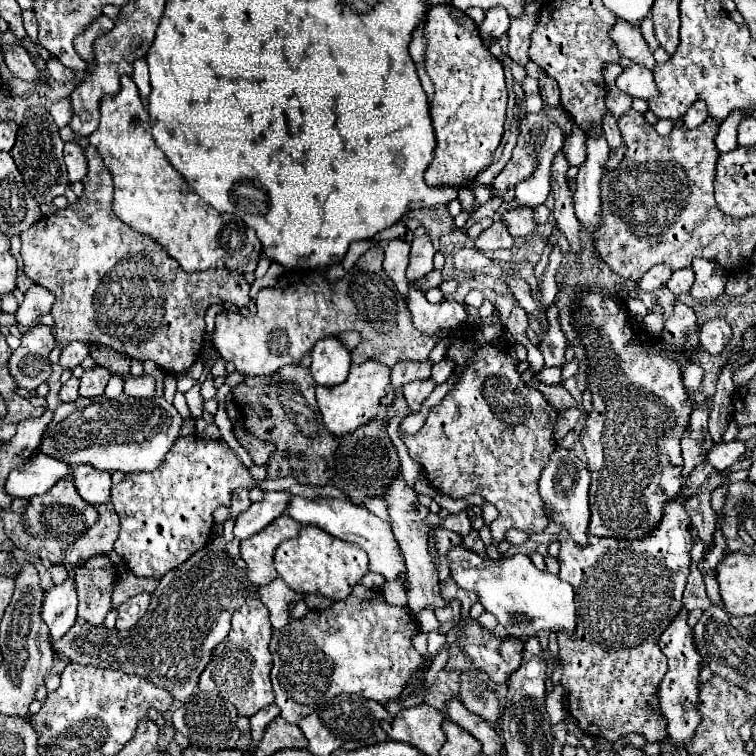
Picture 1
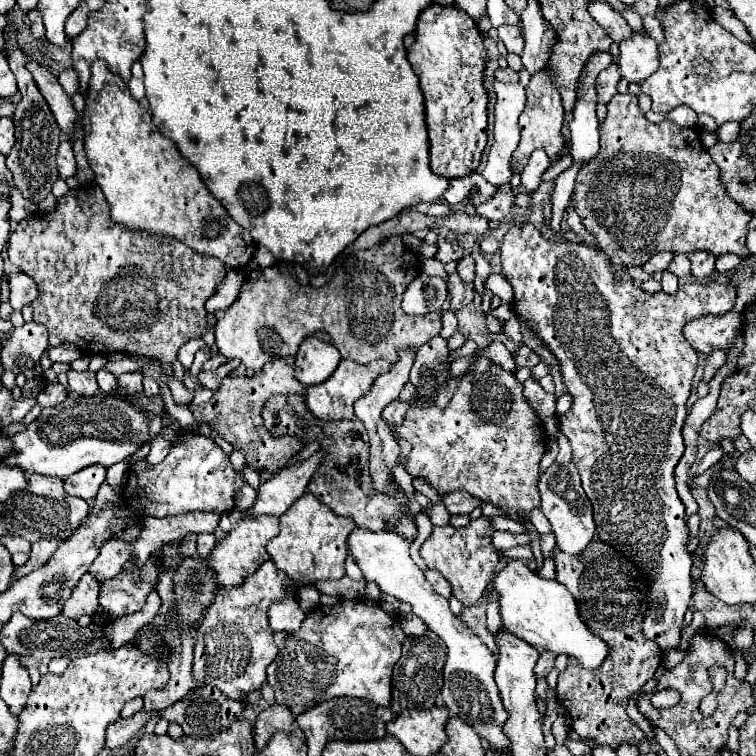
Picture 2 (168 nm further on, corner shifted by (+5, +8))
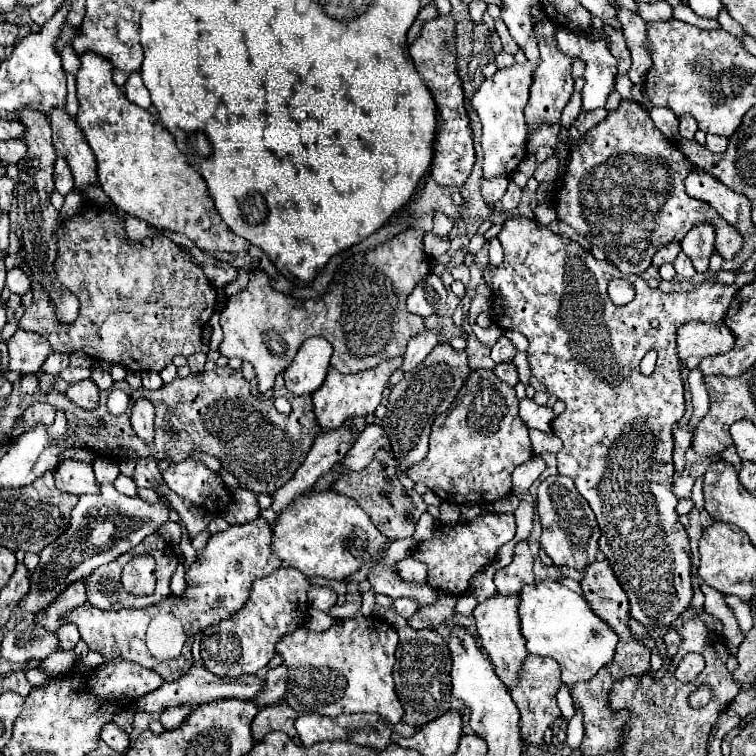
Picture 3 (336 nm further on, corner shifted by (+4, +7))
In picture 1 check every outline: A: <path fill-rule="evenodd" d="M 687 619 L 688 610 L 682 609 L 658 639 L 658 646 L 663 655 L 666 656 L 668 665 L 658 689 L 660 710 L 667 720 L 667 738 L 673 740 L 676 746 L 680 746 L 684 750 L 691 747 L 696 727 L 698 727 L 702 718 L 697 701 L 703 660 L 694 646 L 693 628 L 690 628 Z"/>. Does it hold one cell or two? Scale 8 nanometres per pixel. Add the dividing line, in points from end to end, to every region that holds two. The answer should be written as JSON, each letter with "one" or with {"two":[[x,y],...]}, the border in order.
{"A":"one"}

